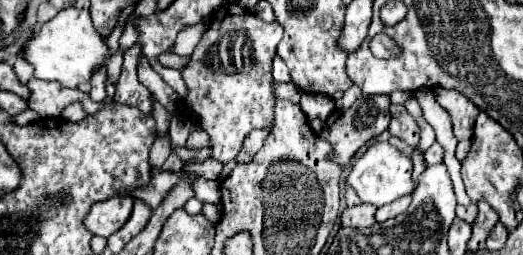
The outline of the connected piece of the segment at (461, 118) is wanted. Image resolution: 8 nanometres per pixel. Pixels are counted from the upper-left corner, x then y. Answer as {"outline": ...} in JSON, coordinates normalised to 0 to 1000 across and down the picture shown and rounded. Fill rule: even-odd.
{"outline":[[[841,353],[834,369],[834,400],[860,447],[868,533],[876,549],[895,549],[902,533],[906,471],[918,431],[891,376],[868,353]]]}

